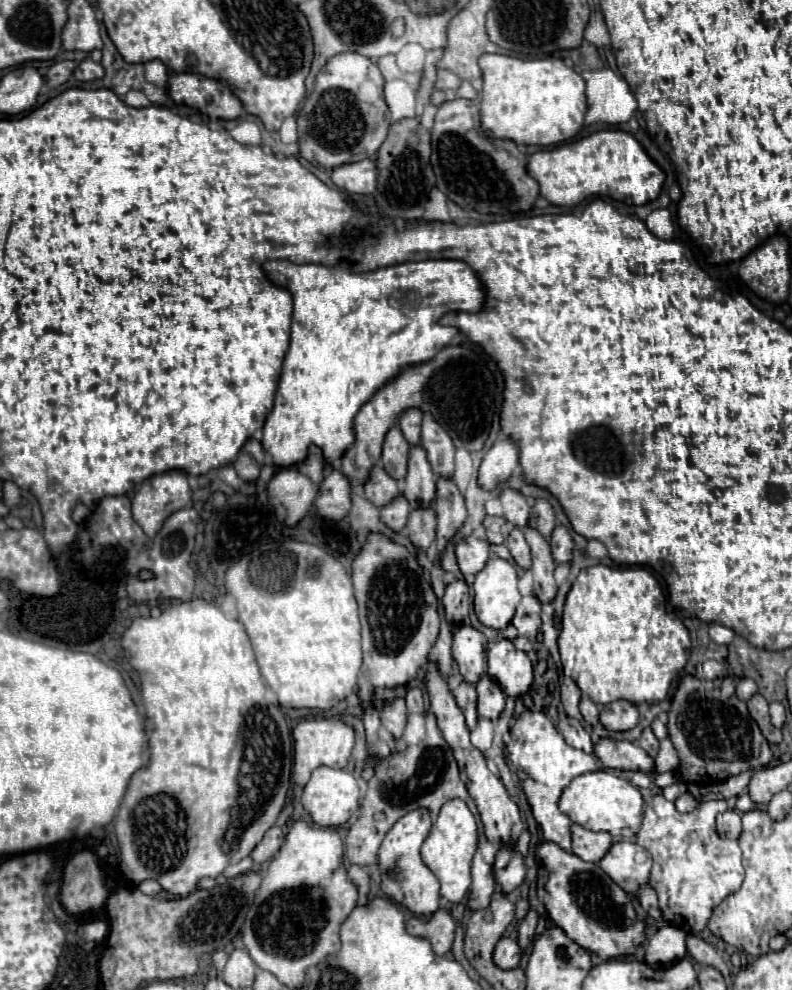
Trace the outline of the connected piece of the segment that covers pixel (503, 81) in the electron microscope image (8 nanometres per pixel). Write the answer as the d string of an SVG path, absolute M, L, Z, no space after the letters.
M483 54L479 58L479 68L483 72L483 90L481 90L481 128L489 138L509 138L517 144L535 144L551 146L577 136L585 124L587 98L585 98L585 80L579 72L565 66L559 58L543 60L521 60L515 56L503 54Z

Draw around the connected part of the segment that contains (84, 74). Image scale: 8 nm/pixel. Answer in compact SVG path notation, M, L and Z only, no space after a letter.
M85 58L81 64L77 64L77 68L73 70L73 76L79 82L89 82L89 80L97 80L103 78L103 66L93 62L91 58Z

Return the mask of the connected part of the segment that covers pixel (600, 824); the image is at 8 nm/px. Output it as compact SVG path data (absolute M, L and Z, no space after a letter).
M593 770L583 776L577 776L561 794L559 810L569 816L571 822L595 830L595 832L609 832L617 840L635 838L641 828L641 814L643 814L643 798L637 786L629 780L615 776L609 770Z

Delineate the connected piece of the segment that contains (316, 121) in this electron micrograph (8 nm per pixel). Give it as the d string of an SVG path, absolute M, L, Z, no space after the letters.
M357 52L337 54L319 72L315 90L299 112L301 156L323 168L373 158L387 138L389 124L389 108L383 98L383 76L379 68Z

